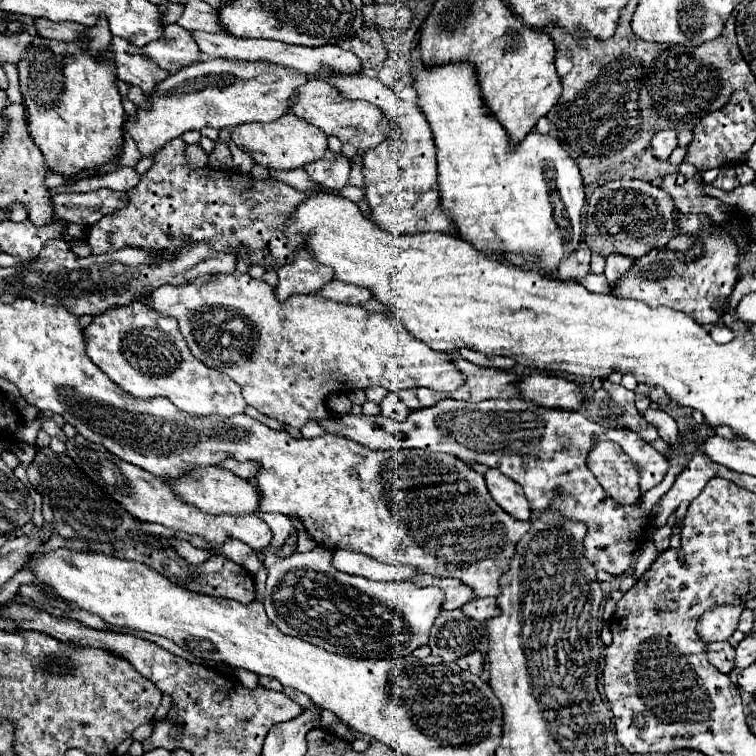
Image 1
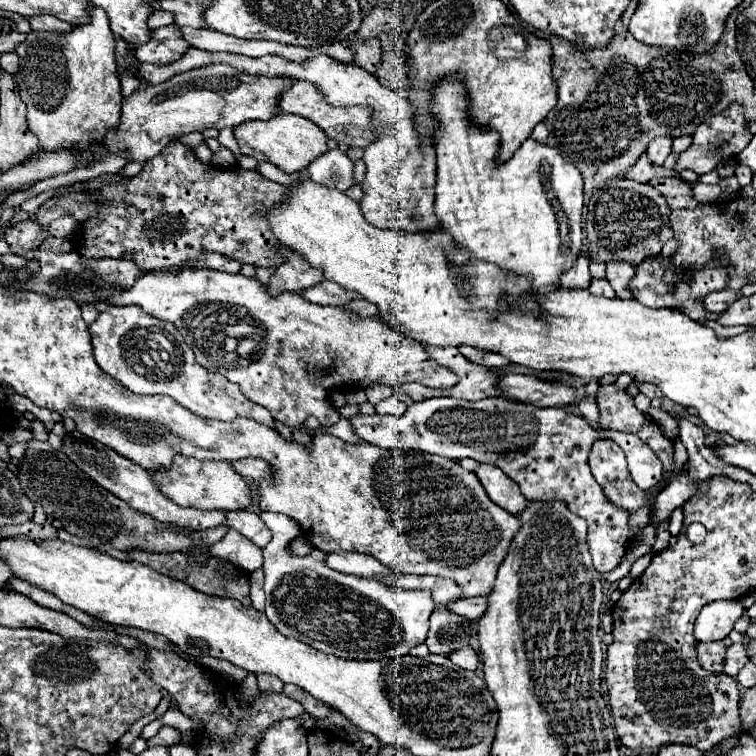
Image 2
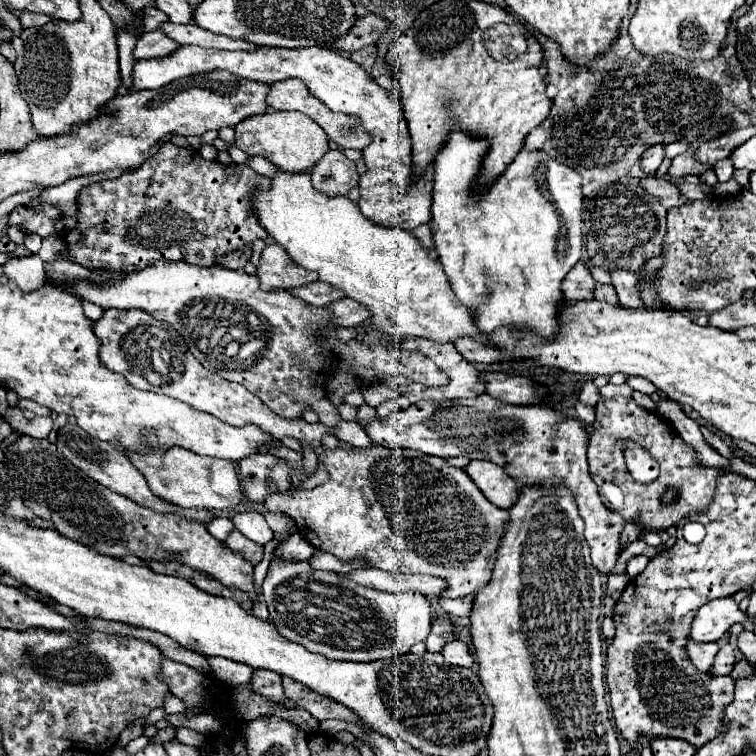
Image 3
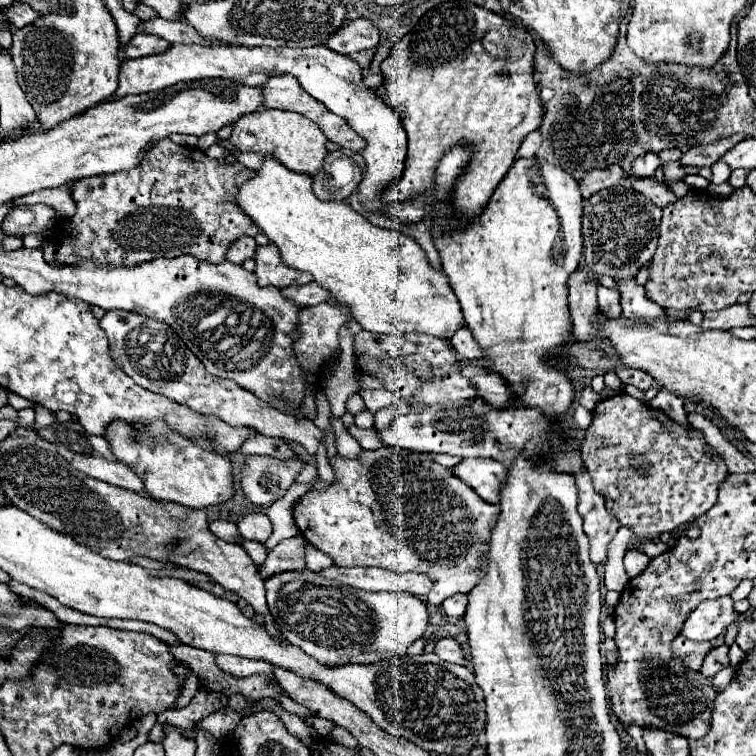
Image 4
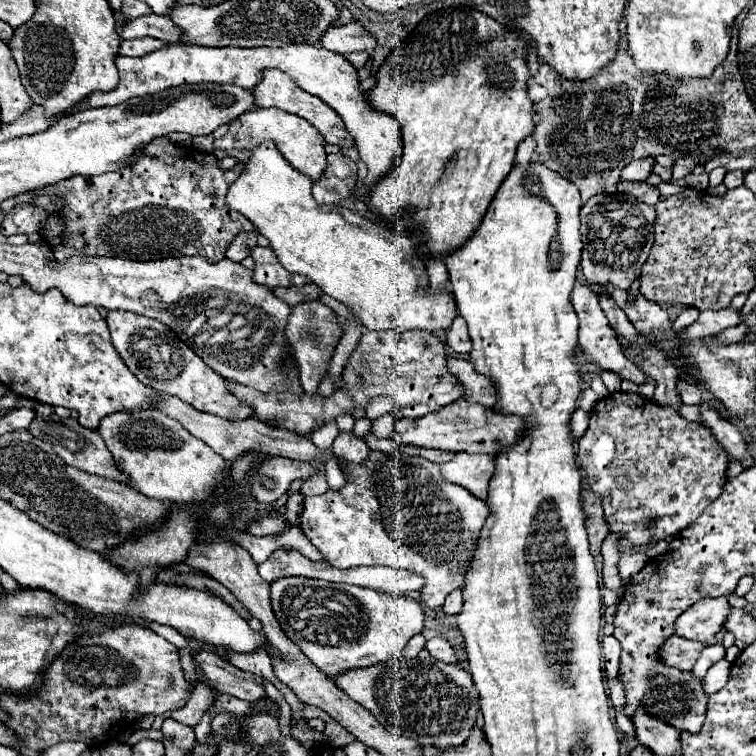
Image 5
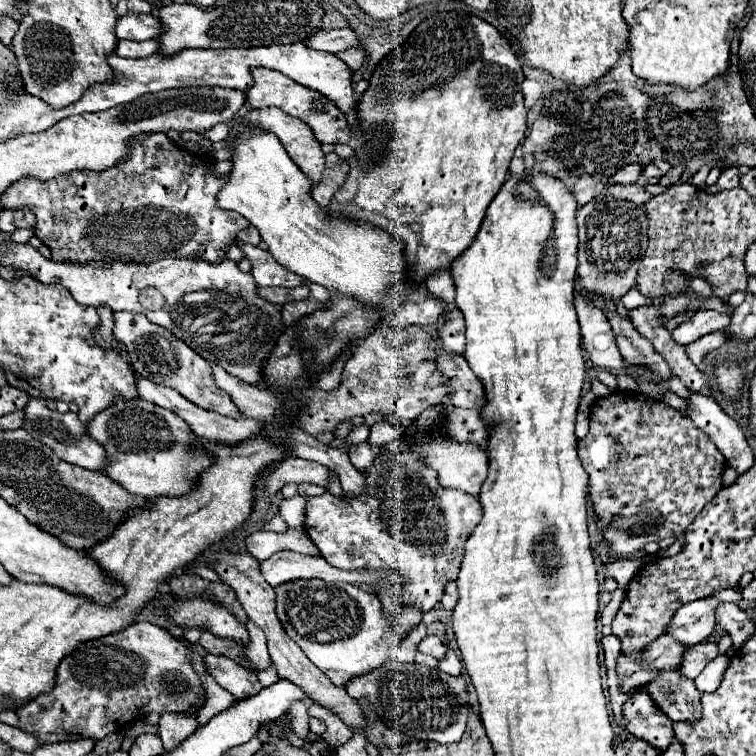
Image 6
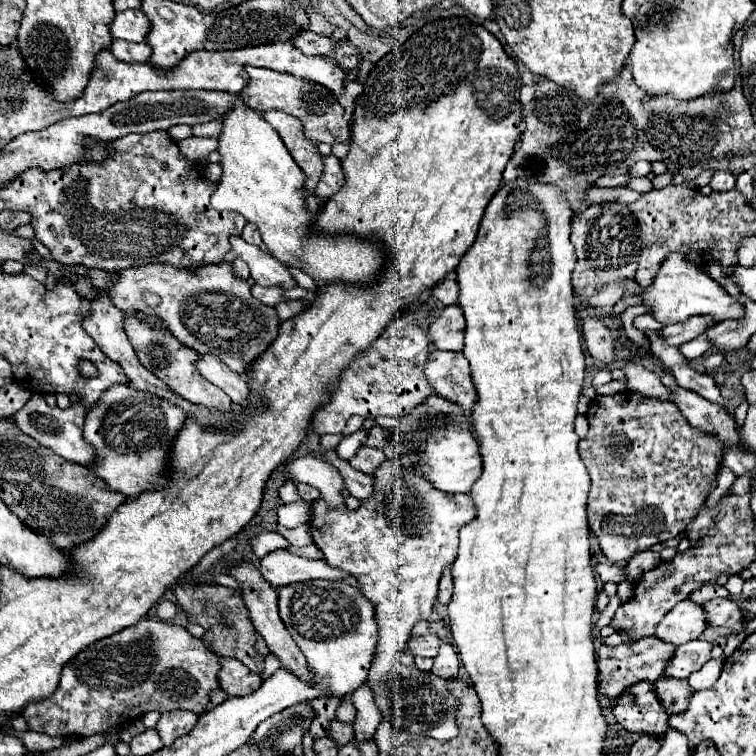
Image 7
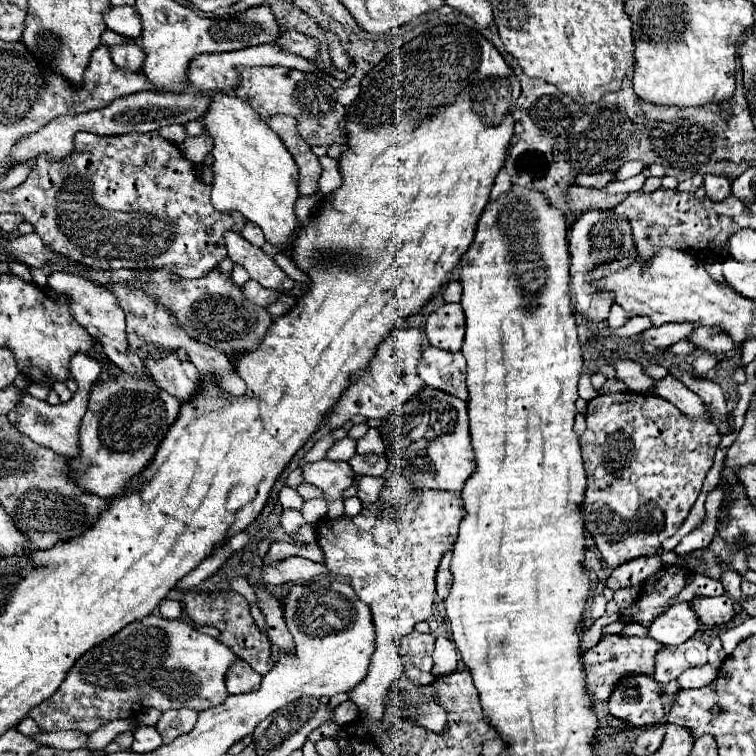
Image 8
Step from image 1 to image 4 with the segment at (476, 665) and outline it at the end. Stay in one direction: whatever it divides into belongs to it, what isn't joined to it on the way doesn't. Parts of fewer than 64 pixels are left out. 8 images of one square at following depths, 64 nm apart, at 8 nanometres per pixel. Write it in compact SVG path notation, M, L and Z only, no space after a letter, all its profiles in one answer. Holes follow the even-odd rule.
M440 638L434 644L434 654L438 654L442 660L452 664L464 664L464 654L454 638Z

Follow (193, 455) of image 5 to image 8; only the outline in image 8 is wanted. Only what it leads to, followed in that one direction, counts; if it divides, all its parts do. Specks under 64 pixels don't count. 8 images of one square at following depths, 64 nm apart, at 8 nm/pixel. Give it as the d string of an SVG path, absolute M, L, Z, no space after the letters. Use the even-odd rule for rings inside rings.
M102 360L98 362L102 366L102 374L92 384L88 410L80 424L80 452L76 454L76 458L66 458L66 462L70 466L68 474L74 480L74 484L84 486L88 492L100 498L110 498L110 496L122 494L130 478L136 476L140 468L144 468L152 460L160 440L164 438L170 424L178 416L180 400L176 400L176 396L156 386L150 376L128 376L128 372L120 372L120 376L104 376L104 362Z

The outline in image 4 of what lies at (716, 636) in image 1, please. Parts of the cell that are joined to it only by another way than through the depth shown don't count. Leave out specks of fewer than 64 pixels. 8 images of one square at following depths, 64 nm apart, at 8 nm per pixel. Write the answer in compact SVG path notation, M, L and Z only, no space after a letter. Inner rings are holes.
M730 596L704 600L688 614L680 632L688 640L714 640L736 620L736 616L738 612L734 610L734 600Z

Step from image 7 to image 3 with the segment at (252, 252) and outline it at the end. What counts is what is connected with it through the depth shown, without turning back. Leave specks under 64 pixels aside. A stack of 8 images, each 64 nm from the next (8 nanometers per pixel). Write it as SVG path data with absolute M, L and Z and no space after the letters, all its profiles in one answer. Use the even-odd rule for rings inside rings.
M276 242L268 244L262 250L262 256L258 262L258 278L260 278L262 290L272 290L272 288L290 290L318 280L316 272L308 272L298 264L292 264L284 248L280 248L280 244Z

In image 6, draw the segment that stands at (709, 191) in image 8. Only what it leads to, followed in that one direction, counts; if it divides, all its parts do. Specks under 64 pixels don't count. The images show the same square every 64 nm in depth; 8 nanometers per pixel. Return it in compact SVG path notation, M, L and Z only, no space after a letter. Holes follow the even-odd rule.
M724 168L722 174L720 174L720 178L718 178L718 182L716 182L716 186L724 190L724 188L734 188L734 186L738 186L738 182L740 182L738 168Z

